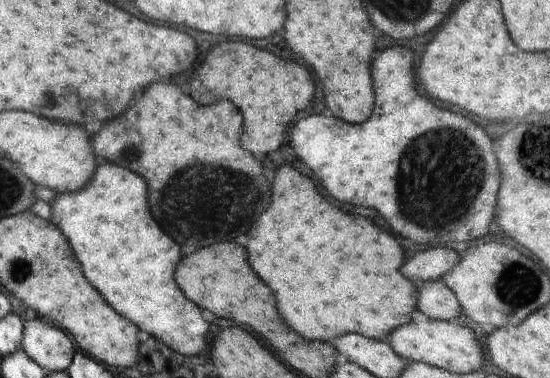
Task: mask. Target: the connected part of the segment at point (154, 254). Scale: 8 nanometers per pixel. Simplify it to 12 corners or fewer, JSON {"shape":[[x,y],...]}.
{"shape":[[102,160],[57,192],[87,280],[115,312],[197,357],[210,324],[175,282],[181,248],[141,176]]}

